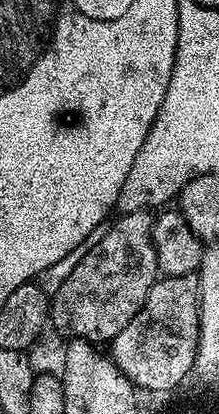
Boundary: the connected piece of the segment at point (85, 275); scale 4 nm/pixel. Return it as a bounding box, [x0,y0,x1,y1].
[50,210,159,345]

